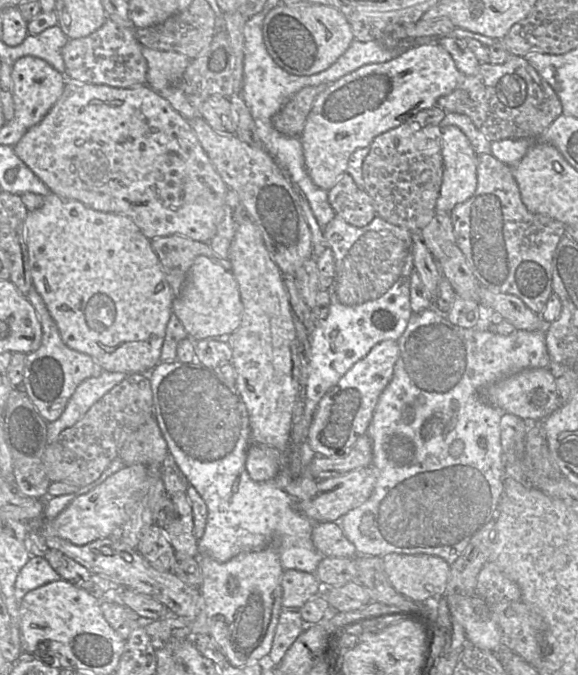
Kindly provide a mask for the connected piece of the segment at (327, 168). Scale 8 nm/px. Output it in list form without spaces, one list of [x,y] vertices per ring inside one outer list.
[[[432,42],[432,43],[422,44],[422,45],[417,44],[415,46],[409,47],[404,52],[402,52],[399,56],[397,56],[396,58],[393,58],[390,61],[366,64],[364,66],[361,66],[357,70],[349,74],[346,74],[345,76],[341,77],[339,80],[328,85],[327,88],[323,92],[321,92],[316,98],[316,100],[314,101],[311,112],[307,117],[303,132],[299,137],[303,147],[305,166],[314,184],[319,188],[328,191],[330,188],[332,188],[336,184],[337,180],[344,173],[346,173],[348,161],[351,155],[357,149],[368,147],[373,141],[373,139],[379,134],[399,126],[403,122],[409,120],[412,116],[414,116],[419,111],[435,106],[437,104],[438,99],[441,96],[451,93],[454,89],[458,87],[458,85],[465,79],[465,77],[466,75],[460,72],[456,67],[456,64],[451,54],[441,44],[437,42]]]

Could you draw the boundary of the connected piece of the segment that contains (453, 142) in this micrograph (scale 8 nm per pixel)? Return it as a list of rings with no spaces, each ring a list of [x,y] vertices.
[[[454,125],[442,127],[441,153],[443,157],[443,178],[436,202],[436,212],[450,213],[457,205],[471,198],[477,187],[477,158],[469,139]]]

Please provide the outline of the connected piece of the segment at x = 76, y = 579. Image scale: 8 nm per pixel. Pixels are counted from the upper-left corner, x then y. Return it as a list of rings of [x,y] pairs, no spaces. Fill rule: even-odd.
[[[47,550],[43,557],[51,567],[66,580],[82,589],[93,592],[92,574],[81,564],[67,557],[57,550]]]

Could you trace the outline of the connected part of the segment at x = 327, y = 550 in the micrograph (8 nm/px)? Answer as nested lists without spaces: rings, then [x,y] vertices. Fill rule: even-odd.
[[[337,522],[315,523],[312,541],[324,557],[355,558],[357,551]]]

